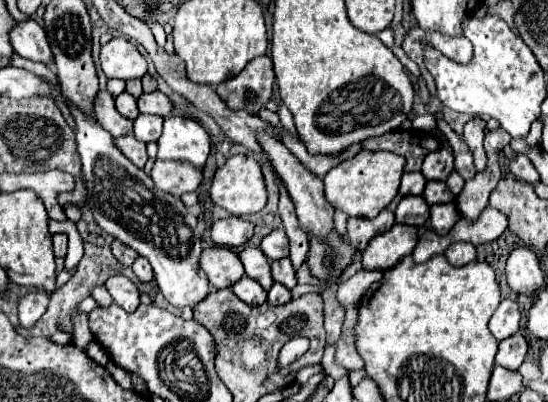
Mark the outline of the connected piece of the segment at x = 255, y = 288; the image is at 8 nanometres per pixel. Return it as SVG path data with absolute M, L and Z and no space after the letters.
M242 277L234 287L232 291L236 293L238 299L242 299L244 303L250 303L250 305L262 305L266 301L266 291L250 277Z

